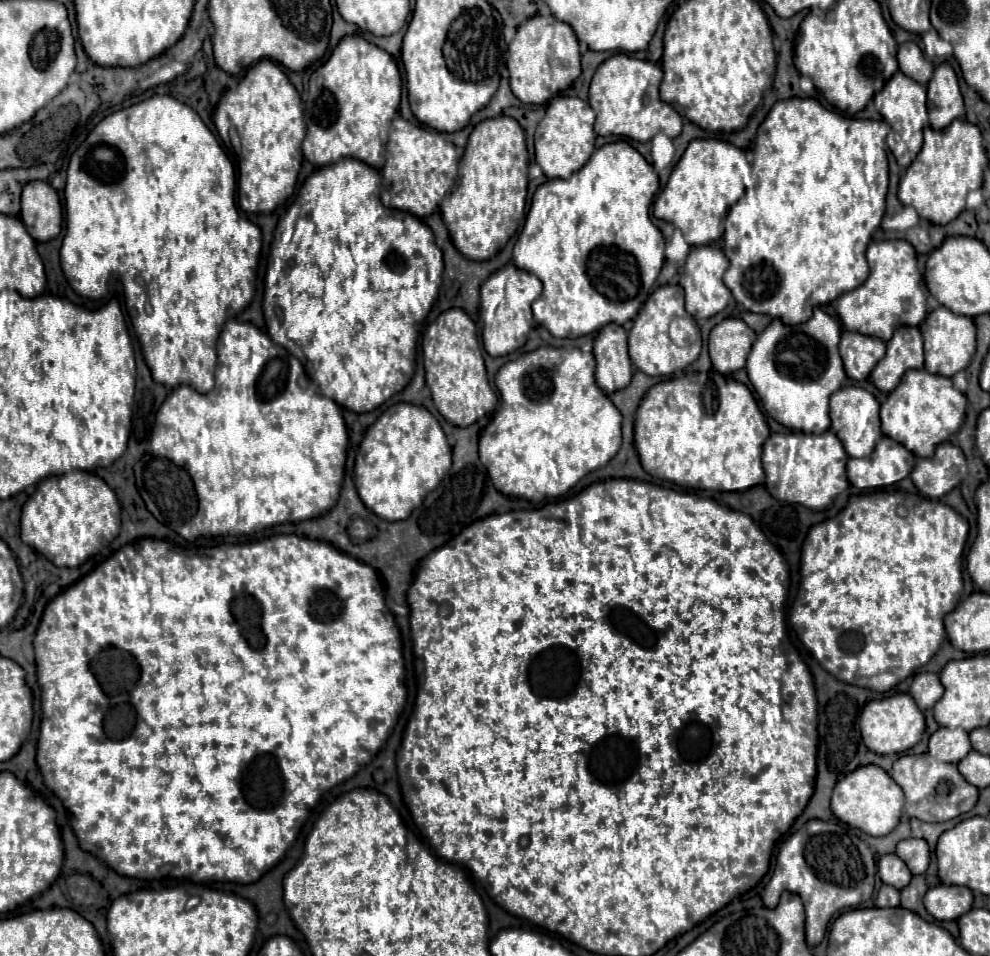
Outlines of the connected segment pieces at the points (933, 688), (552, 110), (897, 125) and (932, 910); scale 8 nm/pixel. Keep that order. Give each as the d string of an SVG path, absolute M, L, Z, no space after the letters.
M917 673L911 683L909 693L915 699L917 707L921 711L927 711L937 703L937 699L941 699L943 687L941 687L941 681L935 673Z
M553 97L547 105L545 117L537 123L535 131L535 161L547 179L567 179L579 171L595 149L595 111L579 97Z
M897 71L887 85L875 95L875 109L881 113L881 117L891 125L891 131L887 135L887 145L891 153L895 155L897 163L901 167L909 167L909 163L917 157L921 143L923 143L923 127L927 125L927 91L917 81L905 77L901 71Z
M937 885L925 895L925 909L937 921L955 921L973 907L973 893L967 887Z

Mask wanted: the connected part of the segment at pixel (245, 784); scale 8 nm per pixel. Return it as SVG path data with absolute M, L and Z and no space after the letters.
M275 535L257 543L217 545L193 553L185 553L185 549L161 539L137 539L121 547L47 605L33 647L43 707L37 741L37 765L43 781L63 801L83 851L89 851L119 875L147 881L183 877L197 883L255 883L281 861L317 799L331 787L353 777L355 771L377 755L391 735L407 699L399 629L385 605L377 571L365 563L357 563L357 559L337 551L329 543L297 535Z

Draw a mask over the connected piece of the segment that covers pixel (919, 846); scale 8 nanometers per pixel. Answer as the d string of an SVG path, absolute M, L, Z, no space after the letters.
M903 839L897 843L895 855L905 861L913 875L921 875L927 871L929 865L929 847L925 839Z

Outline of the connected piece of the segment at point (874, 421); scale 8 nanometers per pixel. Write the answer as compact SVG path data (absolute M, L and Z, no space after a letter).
M843 387L831 395L829 401L831 413L831 431L841 439L849 457L871 455L877 439L881 439L881 421L879 421L879 403L877 399L861 387Z

